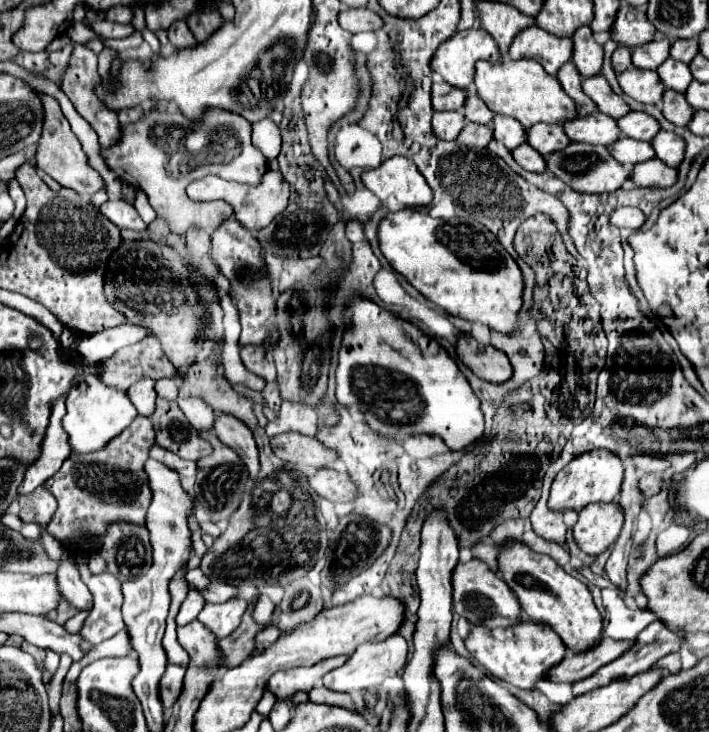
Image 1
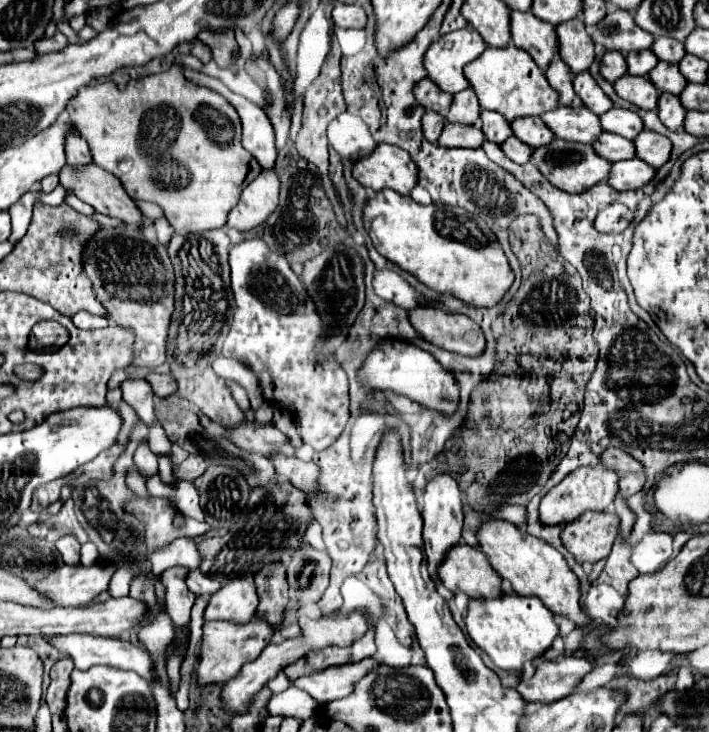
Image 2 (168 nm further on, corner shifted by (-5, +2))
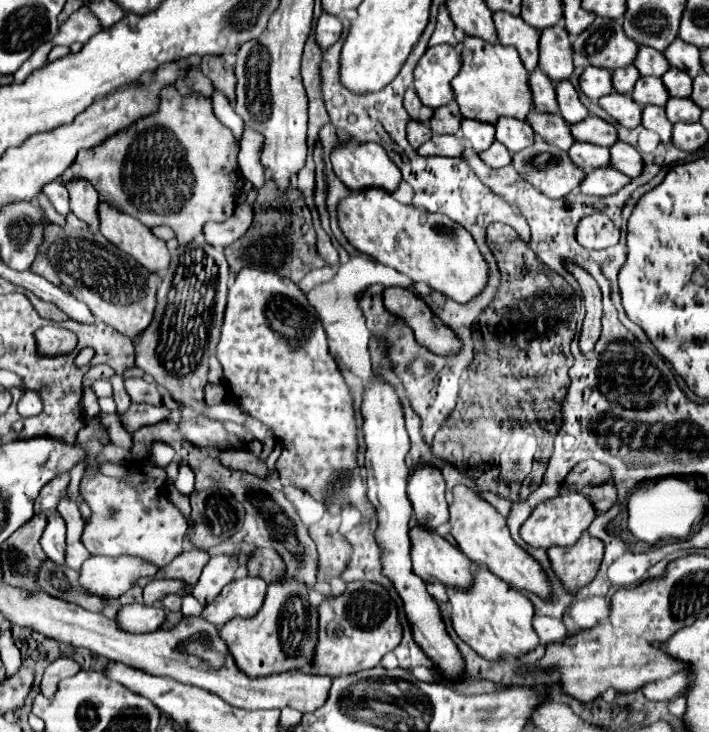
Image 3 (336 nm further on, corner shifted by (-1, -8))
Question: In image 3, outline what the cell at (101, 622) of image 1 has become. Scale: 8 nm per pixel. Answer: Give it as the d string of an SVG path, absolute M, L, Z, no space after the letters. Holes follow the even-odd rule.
M160 467L132 469L128 479L114 479L96 475L94 479L82 479L80 495L88 501L92 517L84 527L82 541L93 556L103 556L103 551L112 555L140 557L156 567L166 567L182 551L182 539L188 523L182 513L168 501L166 471Z

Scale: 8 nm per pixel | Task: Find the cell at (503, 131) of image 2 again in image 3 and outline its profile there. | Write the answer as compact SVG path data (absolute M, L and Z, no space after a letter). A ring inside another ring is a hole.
M464 119L462 121L462 135L468 141L468 145L480 153L486 151L490 147L490 143L496 141L496 133L494 133L494 125L490 123L476 123L472 119Z

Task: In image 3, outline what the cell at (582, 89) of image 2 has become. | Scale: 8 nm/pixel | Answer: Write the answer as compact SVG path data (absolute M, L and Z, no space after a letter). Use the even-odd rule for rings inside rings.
M560 81L556 87L556 97L558 97L558 105L560 105L560 115L572 125L572 123L580 123L580 119L588 117L588 109L582 105L578 91L574 89L574 85L570 81Z

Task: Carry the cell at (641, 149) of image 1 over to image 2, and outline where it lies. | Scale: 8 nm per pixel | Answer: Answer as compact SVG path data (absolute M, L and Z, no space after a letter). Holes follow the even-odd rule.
M600 133L598 139L592 141L590 145L606 161L622 161L636 157L636 151L632 149L632 141L624 141L624 137L614 133Z

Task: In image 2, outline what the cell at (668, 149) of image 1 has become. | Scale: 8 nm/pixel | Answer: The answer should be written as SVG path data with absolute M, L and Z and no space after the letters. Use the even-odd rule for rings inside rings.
M646 129L638 133L638 137L634 139L634 147L636 147L636 157L652 165L654 169L662 167L672 151L672 143L668 141L668 137Z

